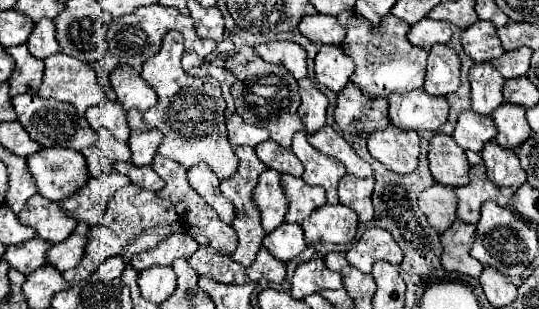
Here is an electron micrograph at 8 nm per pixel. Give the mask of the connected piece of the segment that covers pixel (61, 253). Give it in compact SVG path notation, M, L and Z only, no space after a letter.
M79 222L75 232L67 240L63 240L59 244L53 244L49 248L49 252L47 252L47 264L55 266L59 272L75 268L79 264L79 260L83 258L87 236L89 236L87 224Z

